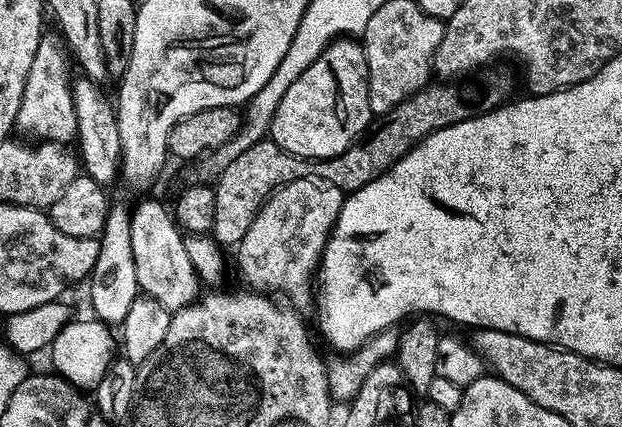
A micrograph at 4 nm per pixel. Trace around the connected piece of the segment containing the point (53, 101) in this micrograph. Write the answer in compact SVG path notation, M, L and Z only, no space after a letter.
M42 34L41 44L31 63L31 73L27 75L27 85L23 91L23 101L17 114L16 130L26 131L33 141L72 144L77 138L75 121L75 101L73 100L74 72L69 72L71 55L60 34Z

